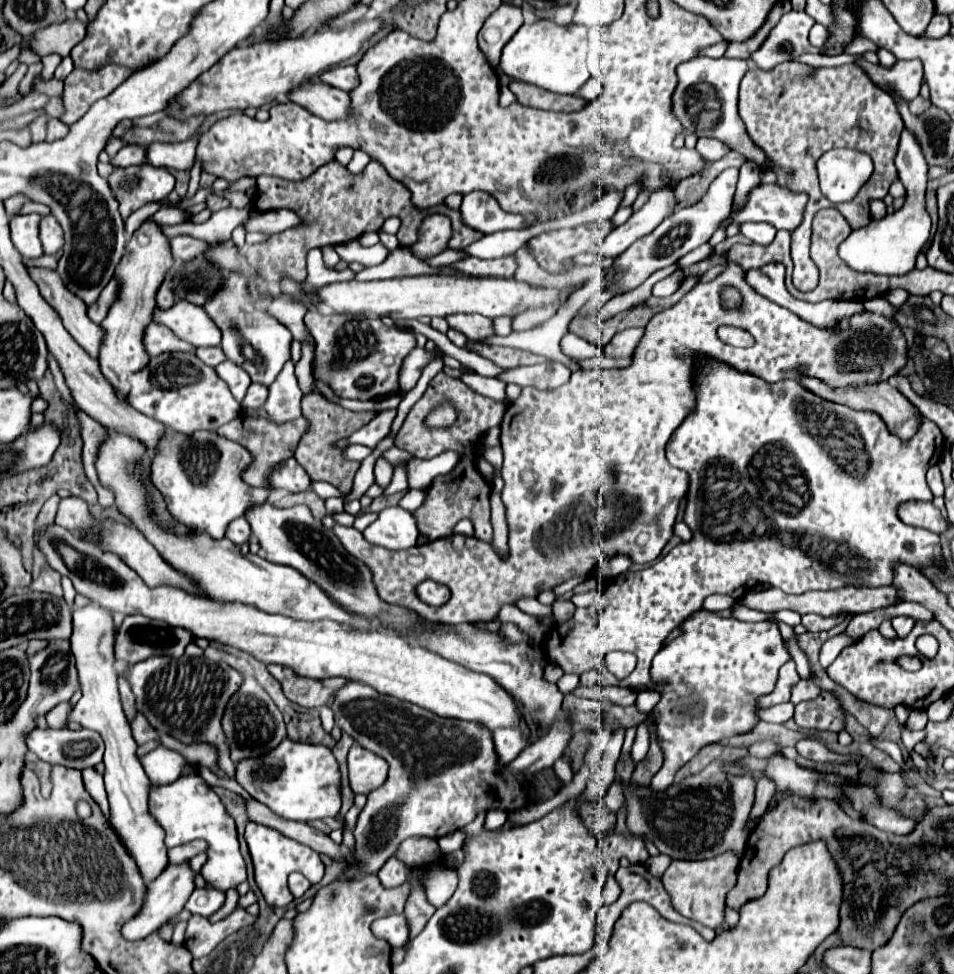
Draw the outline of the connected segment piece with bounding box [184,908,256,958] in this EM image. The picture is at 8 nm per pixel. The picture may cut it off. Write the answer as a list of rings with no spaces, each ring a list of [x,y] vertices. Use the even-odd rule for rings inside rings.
[[[236,908],[228,918],[220,922],[210,922],[202,916],[192,916],[188,920],[186,928],[186,940],[184,946],[194,954],[194,958],[202,958],[210,954],[220,940],[230,936],[230,932],[236,932],[236,928],[244,928],[254,924],[256,916],[250,916],[244,908]]]

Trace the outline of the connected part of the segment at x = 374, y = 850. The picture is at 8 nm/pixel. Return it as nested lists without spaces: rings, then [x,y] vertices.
[[[346,682],[342,688],[334,692],[332,710],[336,724],[348,732],[358,744],[382,756],[390,764],[390,772],[386,782],[368,794],[368,802],[362,808],[356,828],[354,828],[354,858],[356,864],[346,864],[340,880],[356,880],[366,874],[374,874],[390,854],[396,854],[402,840],[410,836],[428,836],[440,838],[448,832],[460,830],[468,822],[476,818],[482,810],[504,810],[514,812],[522,810],[530,802],[532,778],[536,774],[514,774],[510,780],[504,776],[506,766],[500,764],[498,754],[494,750],[492,732],[478,722],[466,722],[458,718],[442,718],[434,712],[426,712],[424,708],[416,708],[410,702],[378,694],[374,688],[360,682]]]

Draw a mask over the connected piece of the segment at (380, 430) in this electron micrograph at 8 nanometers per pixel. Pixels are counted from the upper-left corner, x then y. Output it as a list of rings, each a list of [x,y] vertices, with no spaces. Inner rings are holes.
[[[396,410],[380,412],[372,422],[368,422],[366,426],[362,426],[362,428],[360,428],[356,434],[352,434],[350,438],[338,441],[336,446],[346,448],[351,444],[361,444],[374,450],[378,442],[390,432],[390,426],[392,426],[394,416],[396,416]]]

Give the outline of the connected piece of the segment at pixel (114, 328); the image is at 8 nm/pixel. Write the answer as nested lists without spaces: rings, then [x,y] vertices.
[[[146,220],[140,224],[140,228],[132,234],[130,242],[124,248],[124,254],[120,258],[120,264],[114,272],[114,278],[118,280],[118,294],[112,302],[106,318],[100,322],[104,330],[102,346],[98,352],[98,364],[102,376],[110,380],[120,400],[128,400],[128,376],[134,372],[140,372],[148,362],[150,356],[144,348],[144,330],[152,322],[154,308],[156,308],[156,292],[164,278],[168,276],[170,268],[174,264],[170,242],[162,234],[160,226],[154,220]]]

